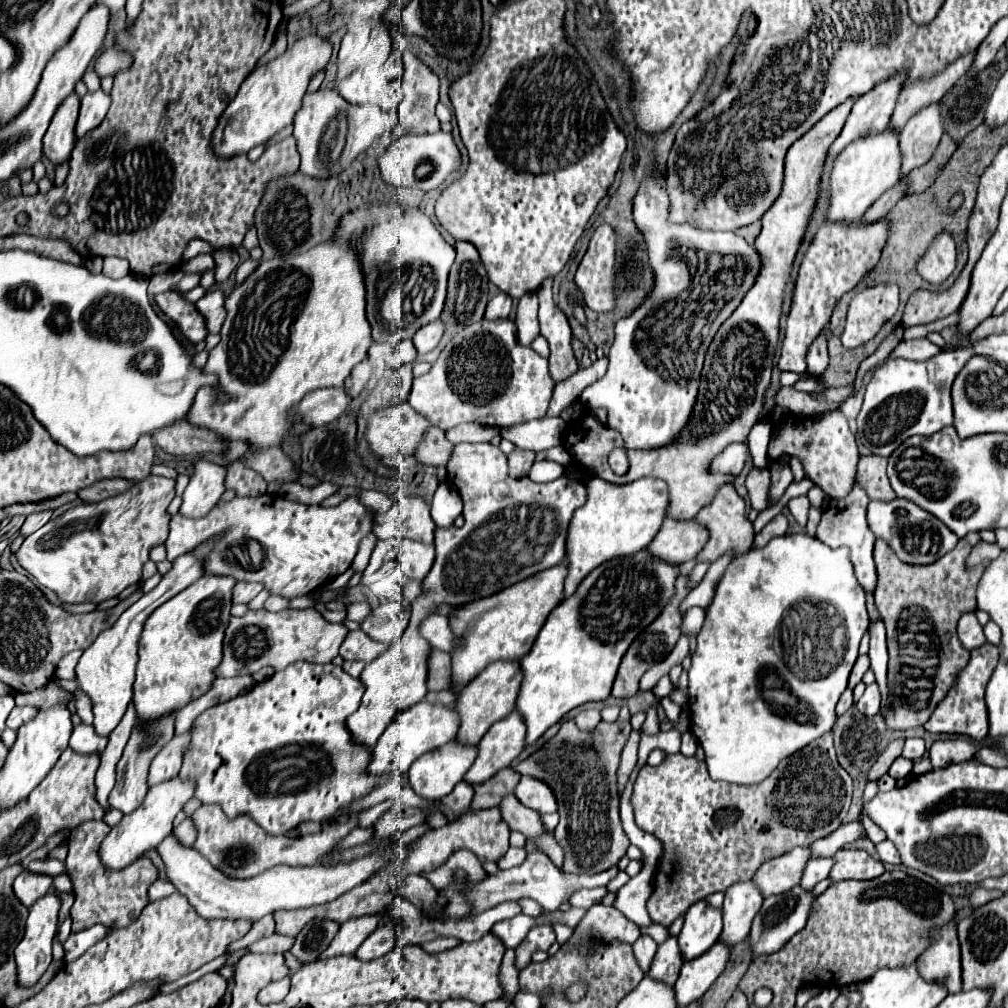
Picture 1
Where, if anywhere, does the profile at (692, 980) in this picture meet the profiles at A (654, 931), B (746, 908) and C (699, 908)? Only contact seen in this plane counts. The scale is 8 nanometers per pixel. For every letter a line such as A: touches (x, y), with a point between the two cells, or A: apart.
A: apart
B: touches (725, 942)
C: touches (704, 952)

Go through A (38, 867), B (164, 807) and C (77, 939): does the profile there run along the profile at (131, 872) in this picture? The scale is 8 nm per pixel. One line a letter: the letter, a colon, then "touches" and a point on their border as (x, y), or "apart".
A: touches (66, 868)
B: touches (109, 867)
C: touches (91, 926)

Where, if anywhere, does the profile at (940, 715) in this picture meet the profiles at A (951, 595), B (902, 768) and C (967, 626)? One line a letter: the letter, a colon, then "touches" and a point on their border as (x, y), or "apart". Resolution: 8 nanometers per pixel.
A: touches (948, 689)
B: apart
C: touches (978, 646)

